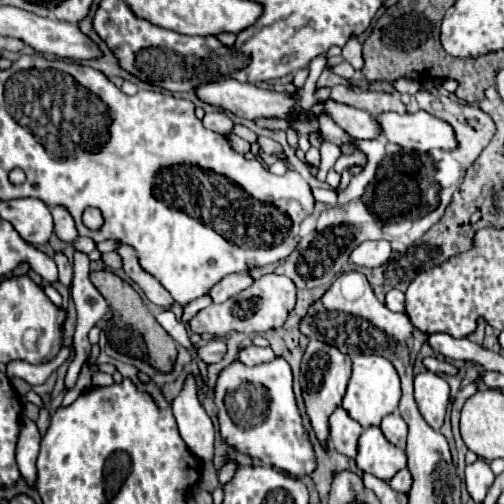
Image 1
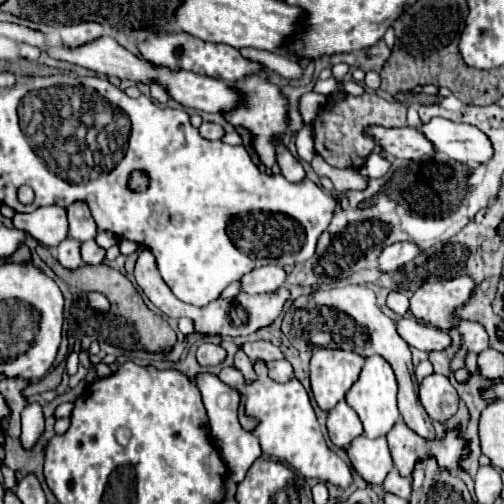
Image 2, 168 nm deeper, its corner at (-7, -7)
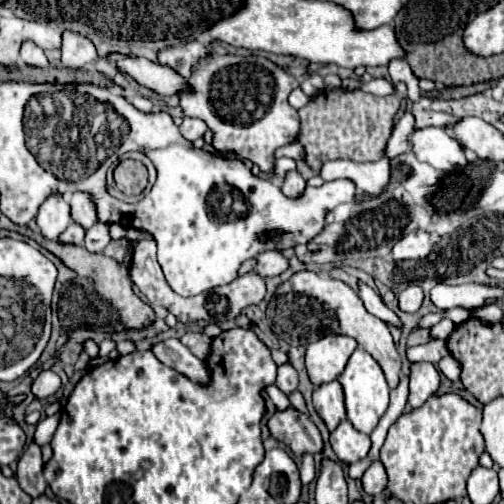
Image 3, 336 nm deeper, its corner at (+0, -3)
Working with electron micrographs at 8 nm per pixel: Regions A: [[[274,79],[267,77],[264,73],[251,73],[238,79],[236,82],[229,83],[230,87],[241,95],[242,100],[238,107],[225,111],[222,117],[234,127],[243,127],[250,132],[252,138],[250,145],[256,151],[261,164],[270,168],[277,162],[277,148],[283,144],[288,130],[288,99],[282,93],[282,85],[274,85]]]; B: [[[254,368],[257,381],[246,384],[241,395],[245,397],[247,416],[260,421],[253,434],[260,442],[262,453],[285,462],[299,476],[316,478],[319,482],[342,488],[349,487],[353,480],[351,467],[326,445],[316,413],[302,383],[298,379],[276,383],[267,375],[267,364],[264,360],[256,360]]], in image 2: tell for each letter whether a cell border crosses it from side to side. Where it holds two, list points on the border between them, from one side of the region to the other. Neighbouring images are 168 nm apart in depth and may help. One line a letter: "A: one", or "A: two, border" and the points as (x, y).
A: one
B: one

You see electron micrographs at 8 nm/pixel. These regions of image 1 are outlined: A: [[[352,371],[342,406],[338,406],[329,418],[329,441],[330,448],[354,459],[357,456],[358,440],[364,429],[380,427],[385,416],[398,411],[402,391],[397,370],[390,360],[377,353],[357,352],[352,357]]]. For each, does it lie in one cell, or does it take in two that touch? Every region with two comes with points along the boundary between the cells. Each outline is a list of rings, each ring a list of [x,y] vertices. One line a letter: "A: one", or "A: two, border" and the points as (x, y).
A: two, border (342, 406), (346, 413), (363, 429)

